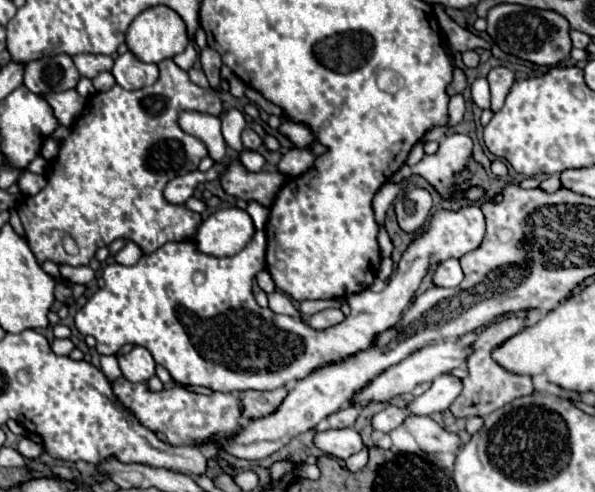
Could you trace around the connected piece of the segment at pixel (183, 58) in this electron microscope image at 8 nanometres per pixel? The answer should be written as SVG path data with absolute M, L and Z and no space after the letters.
M190 42L190 46L188 46L182 54L178 54L178 56L174 58L174 62L176 62L182 70L190 70L192 64L196 62L196 58L198 58L198 52L194 50L194 44Z

